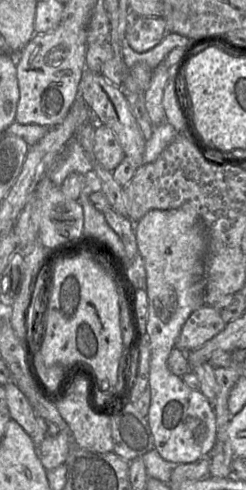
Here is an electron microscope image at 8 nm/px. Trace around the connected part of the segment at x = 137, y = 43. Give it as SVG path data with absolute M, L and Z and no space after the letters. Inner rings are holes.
M132 17L126 41L134 51L143 53L158 45L167 33L162 17Z

